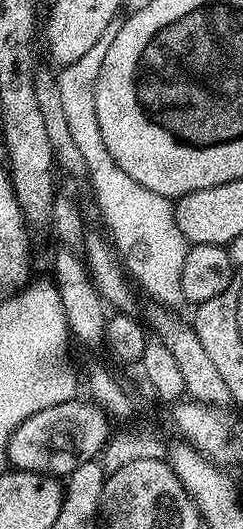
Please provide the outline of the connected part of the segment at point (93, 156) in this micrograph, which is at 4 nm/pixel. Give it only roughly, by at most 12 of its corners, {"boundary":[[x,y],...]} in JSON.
{"boundary":[[121,23],[56,72],[104,226],[142,292],[182,302],[191,246],[174,200],[103,145],[95,85]]}

